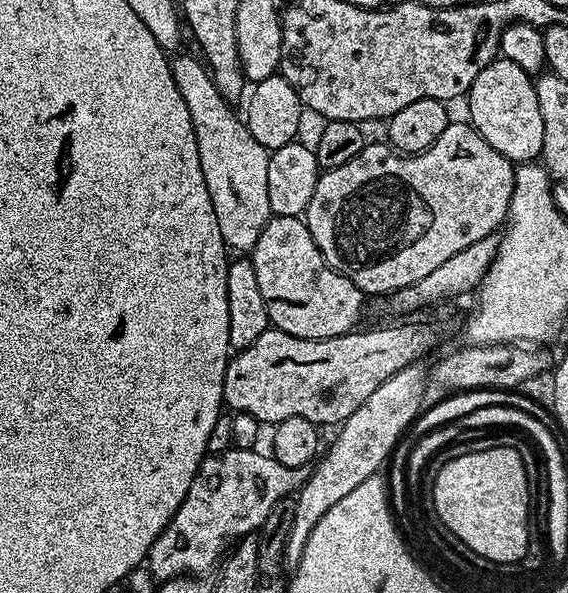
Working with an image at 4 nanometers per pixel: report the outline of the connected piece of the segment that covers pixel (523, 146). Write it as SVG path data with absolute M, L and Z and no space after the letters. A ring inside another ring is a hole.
M500 56L493 59L471 84L467 95L468 121L499 152L514 164L529 164L541 158L543 115L539 113L539 96L534 79L519 64Z

